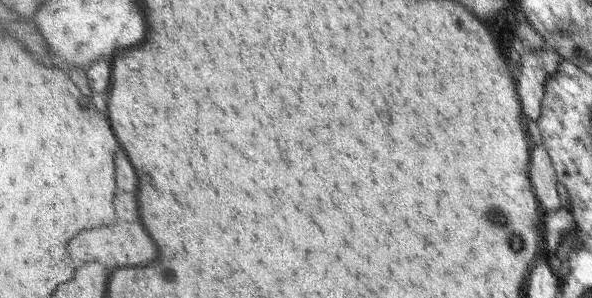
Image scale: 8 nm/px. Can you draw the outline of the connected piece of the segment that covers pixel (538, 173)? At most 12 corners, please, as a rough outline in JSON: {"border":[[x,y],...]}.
{"border":[[534,145],[531,179],[547,212],[563,211],[559,180],[544,145]]}

